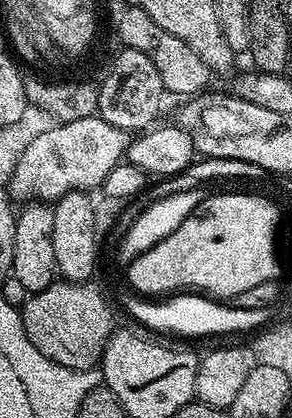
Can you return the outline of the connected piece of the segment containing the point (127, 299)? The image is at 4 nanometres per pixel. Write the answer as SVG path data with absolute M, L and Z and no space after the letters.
M132 292L129 293L122 297L121 303L133 318L153 329L169 331L189 339L205 335L223 335L229 332L247 333L250 332L249 329L263 324L271 316L268 309L249 310L237 308L229 303L225 306L221 304L224 302L201 293L177 293L160 301L148 301Z

